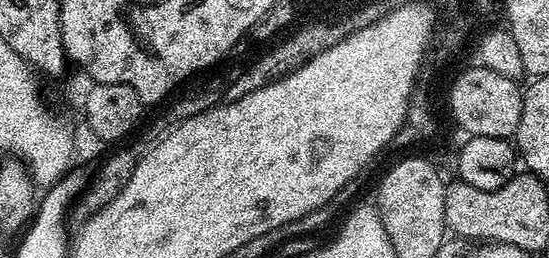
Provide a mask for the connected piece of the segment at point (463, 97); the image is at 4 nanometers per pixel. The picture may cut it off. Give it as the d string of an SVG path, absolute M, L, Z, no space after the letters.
M472 64L452 82L448 90L448 106L456 117L456 122L465 131L465 135L494 136L511 139L518 128L518 120L522 116L524 96L513 79L498 76L498 72L490 72L485 66Z

